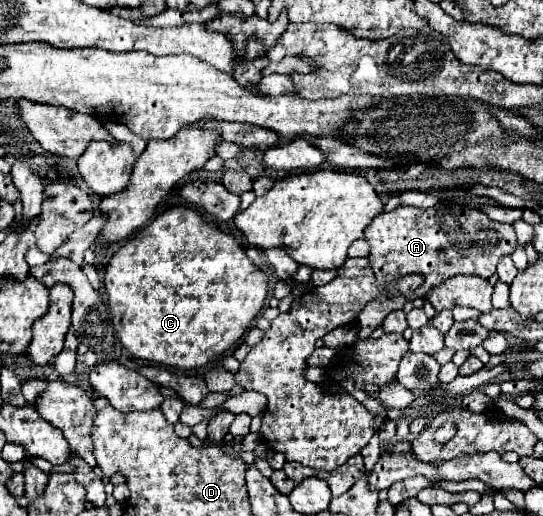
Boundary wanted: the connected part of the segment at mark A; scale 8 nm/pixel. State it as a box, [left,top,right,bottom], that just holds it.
[359,204,517,340]

